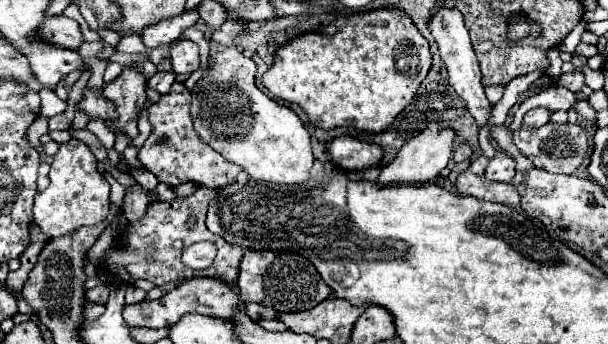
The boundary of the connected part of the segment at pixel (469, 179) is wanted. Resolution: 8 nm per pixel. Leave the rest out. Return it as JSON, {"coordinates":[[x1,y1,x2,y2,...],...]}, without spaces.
{"coordinates":[[478,156,468,170,458,174,456,180,456,190,464,196,474,196,478,200,490,200,490,202,500,202,508,206,518,206,520,196,514,190,512,184,502,184,502,182,490,182,484,176,484,170,488,166,486,156]]}

